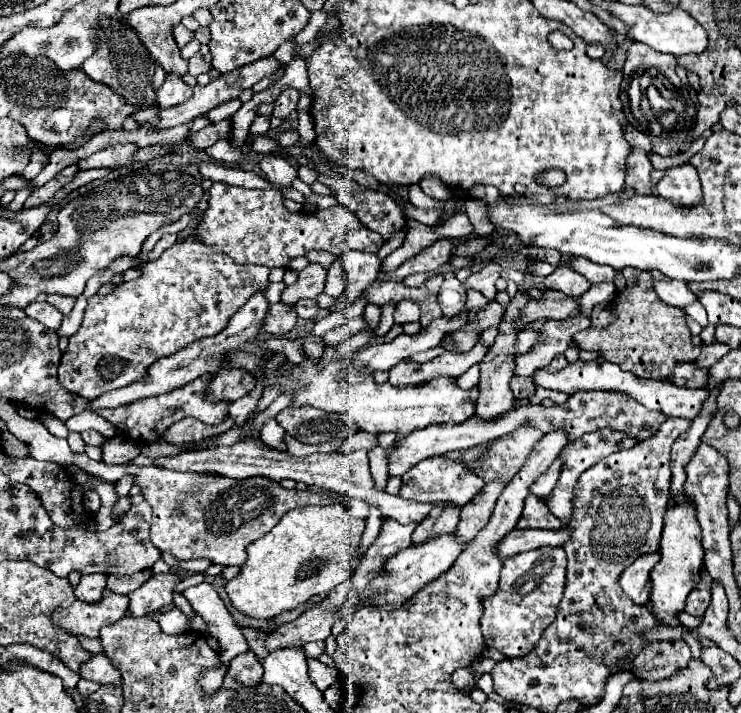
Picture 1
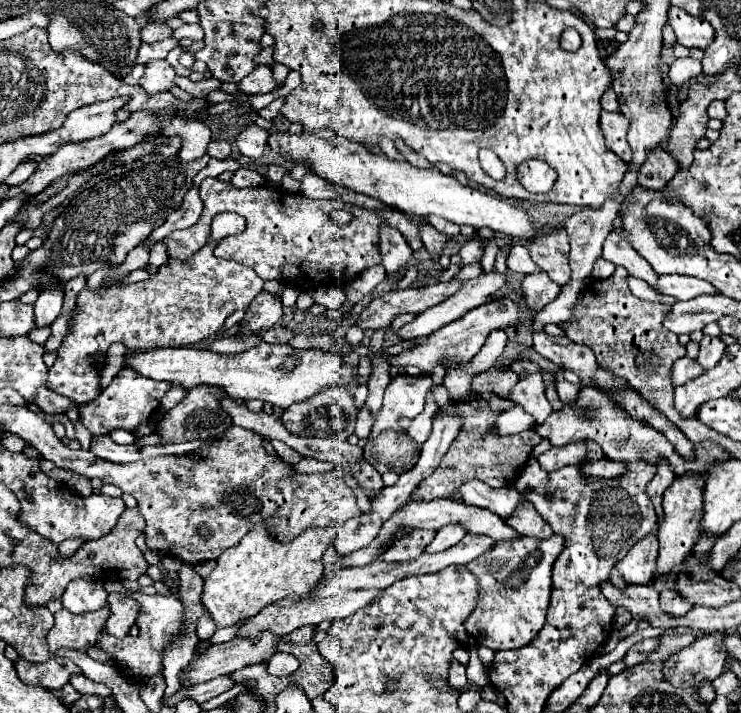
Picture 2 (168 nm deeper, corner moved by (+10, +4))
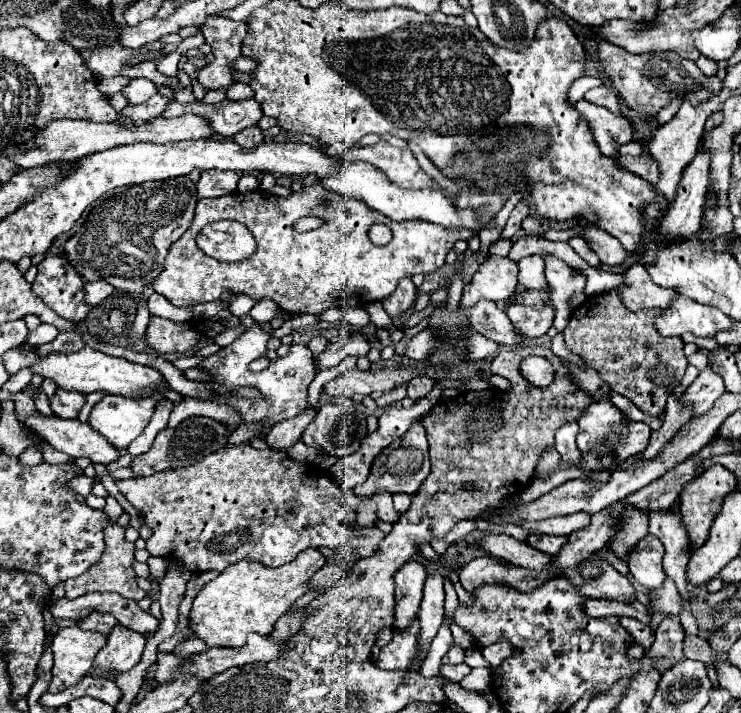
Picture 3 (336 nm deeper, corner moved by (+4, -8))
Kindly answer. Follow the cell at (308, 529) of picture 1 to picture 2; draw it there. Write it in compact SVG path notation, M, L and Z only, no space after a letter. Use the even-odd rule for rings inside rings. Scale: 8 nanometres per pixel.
M265 524L251 528L237 546L227 548L219 556L217 568L205 580L201 600L217 628L253 618L265 606L283 598L299 598L309 594L309 588L313 588L313 584L317 584L323 576L323 552L333 544L339 530L341 526L307 528L295 540L279 542L275 536L265 532Z

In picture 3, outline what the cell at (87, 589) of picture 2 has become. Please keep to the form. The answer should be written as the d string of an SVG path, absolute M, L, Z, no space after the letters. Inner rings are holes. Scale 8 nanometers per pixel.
M97 612L91 614L91 616L87 616L87 618L83 618L79 622L79 628L93 630L93 632L99 632L103 636L109 636L111 628L115 628L115 626L117 626L117 620L113 616L109 616L109 614L97 614Z

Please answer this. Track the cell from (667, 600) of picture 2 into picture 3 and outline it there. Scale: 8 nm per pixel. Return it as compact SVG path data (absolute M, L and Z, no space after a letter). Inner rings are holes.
M663 618L655 630L655 642L649 648L647 656L655 660L655 668L663 674L667 668L673 668L683 660L683 638L685 632L675 618Z

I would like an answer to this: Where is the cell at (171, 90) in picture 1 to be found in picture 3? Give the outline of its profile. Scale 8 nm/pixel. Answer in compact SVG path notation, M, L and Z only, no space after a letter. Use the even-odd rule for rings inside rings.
M135 78L121 90L121 94L127 98L127 104L131 104L131 106L133 104L143 104L153 94L157 94L157 86L147 78Z

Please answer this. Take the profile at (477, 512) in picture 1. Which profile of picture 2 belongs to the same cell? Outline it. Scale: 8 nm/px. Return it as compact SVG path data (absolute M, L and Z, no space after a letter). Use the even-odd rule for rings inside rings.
M449 524L449 526L437 530L433 542L431 542L429 548L425 548L425 550L427 550L427 552L441 552L441 550L447 550L447 548L459 544L465 534L467 534L467 532L465 532L465 526L463 526L463 524Z

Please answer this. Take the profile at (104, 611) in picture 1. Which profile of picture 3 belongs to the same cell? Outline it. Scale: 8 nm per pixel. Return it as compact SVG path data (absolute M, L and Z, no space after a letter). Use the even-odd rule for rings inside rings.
M79 626L61 628L51 644L51 652L55 658L53 678L49 682L49 692L61 692L71 684L77 684L93 666L93 660L103 648L105 636L99 632L87 632Z

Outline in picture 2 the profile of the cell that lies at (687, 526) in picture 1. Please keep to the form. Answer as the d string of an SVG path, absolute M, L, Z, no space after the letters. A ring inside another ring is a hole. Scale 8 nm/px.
M677 476L677 480L663 494L663 518L659 522L657 540L659 540L659 558L657 558L657 578L663 580L667 574L679 566L683 566L687 554L691 554L693 546L701 534L701 518L703 518L703 478L695 476Z

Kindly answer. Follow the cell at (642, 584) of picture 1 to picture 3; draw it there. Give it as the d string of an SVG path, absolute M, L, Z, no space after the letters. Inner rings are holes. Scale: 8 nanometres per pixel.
M649 534L643 540L639 540L639 544L635 544L627 566L629 566L633 580L641 588L655 590L667 578L663 572L661 560L663 560L663 544L657 536Z

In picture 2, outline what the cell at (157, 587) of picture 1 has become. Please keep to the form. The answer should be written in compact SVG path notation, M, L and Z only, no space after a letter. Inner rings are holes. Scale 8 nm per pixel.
M113 592L107 596L107 600L111 604L111 616L105 624L105 630L117 638L123 638L137 620L137 602L123 592Z

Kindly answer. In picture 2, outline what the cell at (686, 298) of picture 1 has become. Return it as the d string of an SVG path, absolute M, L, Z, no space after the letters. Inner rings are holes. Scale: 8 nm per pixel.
M609 234L605 244L603 244L603 258L619 264L623 268L627 268L627 272L639 280L645 280L649 286L657 286L659 276L653 272L653 268L649 268L649 262L643 260L643 256L639 256L639 252L627 244L621 236L617 234Z

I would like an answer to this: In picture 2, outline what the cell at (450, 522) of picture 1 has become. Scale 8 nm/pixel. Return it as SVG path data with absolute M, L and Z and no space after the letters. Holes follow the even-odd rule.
M413 530L409 534L405 534L403 538L397 538L383 554L383 560L387 560L387 562L415 560L425 550L425 546L433 540L433 536L435 536L435 530L425 530L425 532Z

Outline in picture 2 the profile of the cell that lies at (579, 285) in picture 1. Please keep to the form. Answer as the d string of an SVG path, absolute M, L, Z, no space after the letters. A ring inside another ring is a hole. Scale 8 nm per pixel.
M535 272L523 278L519 292L523 294L525 302L539 312L543 306L557 298L559 288L553 284L553 280L549 280L549 276L545 276L545 272Z

